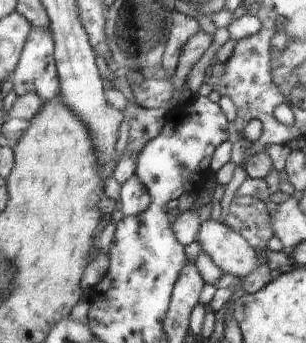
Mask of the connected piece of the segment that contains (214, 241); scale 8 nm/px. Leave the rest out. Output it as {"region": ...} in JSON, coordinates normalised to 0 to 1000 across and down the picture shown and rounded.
{"region":[[[693,636],[654,653],[641,703],[729,796],[788,810],[853,767],[846,732],[817,720],[791,685]]]}

